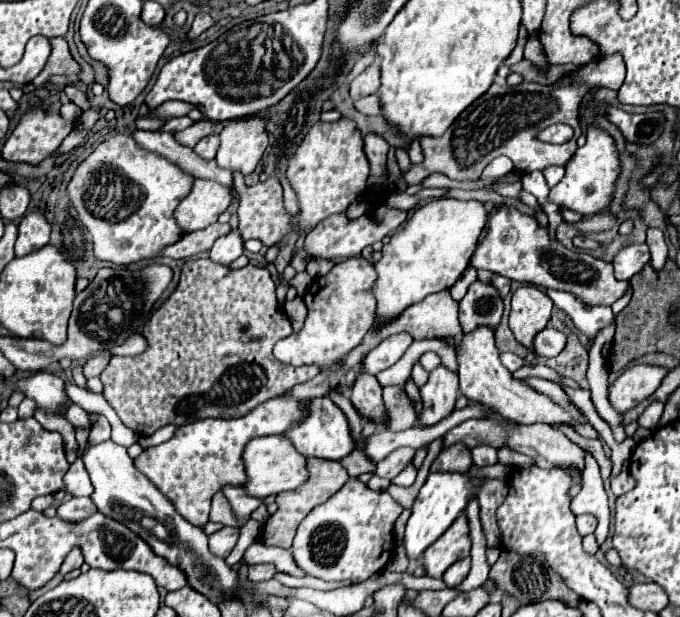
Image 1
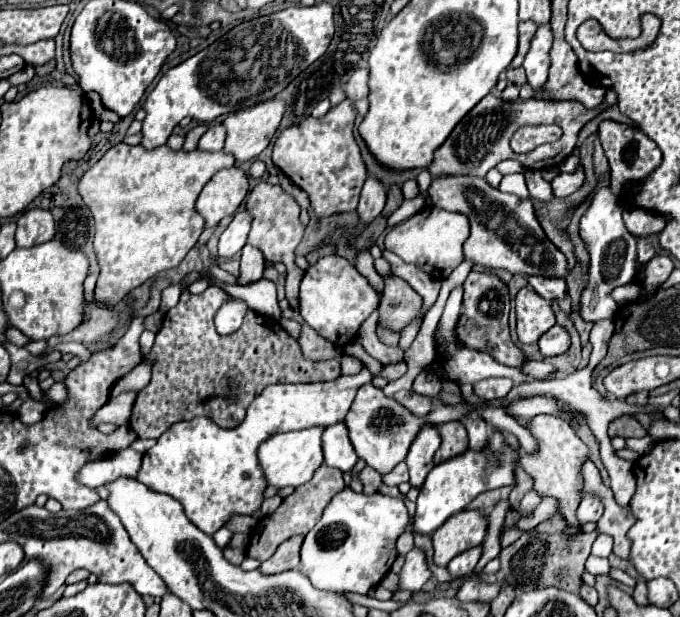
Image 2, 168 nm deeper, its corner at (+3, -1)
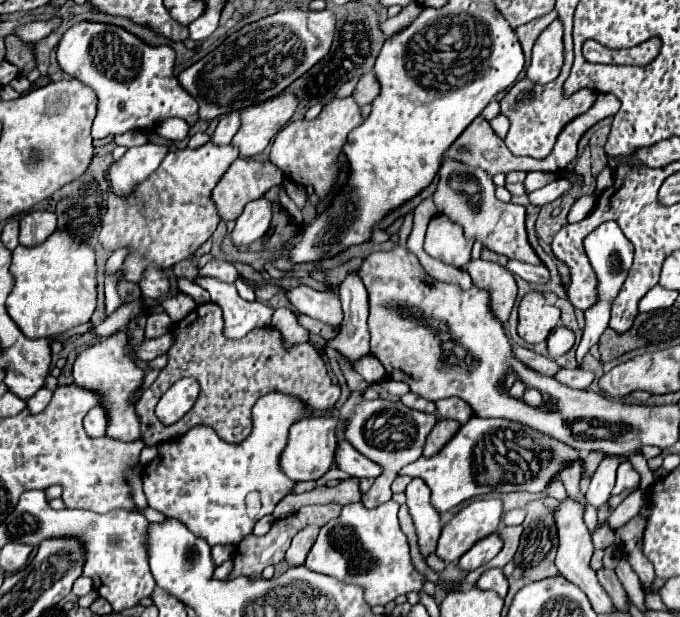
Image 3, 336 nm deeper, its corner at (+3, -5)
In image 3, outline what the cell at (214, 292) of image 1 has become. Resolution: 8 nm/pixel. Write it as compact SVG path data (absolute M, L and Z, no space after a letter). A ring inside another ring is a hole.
M214 303L198 305L186 319L176 323L174 335L176 343L168 351L168 365L142 393L136 405L138 417L142 421L142 439L146 445L158 445L162 441L176 439L196 425L212 427L226 443L242 443L252 431L250 409L262 395L272 391L300 397L300 401L312 413L326 413L334 409L340 397L340 387L332 385L324 359L310 343L294 345L288 351L282 347L280 333L272 327L252 329L244 339L226 339L222 311ZM182 377L194 377L202 391L186 417L166 427L154 415L154 407L160 397Z

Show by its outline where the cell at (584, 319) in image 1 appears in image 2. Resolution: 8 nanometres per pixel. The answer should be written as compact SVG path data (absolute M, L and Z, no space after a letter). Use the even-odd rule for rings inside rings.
M530 277L528 283L534 287L534 291L544 297L546 301L562 301L568 297L568 287L564 279L548 279L548 277Z

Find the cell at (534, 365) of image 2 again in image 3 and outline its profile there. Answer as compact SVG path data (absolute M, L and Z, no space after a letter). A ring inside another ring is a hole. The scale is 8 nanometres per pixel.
M562 369L558 375L554 375L560 383L566 383L568 387L574 389L588 389L590 383L594 381L594 373L592 371L584 371L584 369Z

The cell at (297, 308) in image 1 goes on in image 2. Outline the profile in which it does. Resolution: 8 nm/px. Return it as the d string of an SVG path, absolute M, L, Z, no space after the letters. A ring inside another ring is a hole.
M300 323L300 327L302 327L302 331L300 331L300 337L298 337L298 345L300 345L306 359L324 361L324 359L334 359L334 357L342 355L340 347L334 347L332 343L322 339L320 335L316 337L314 331L306 323Z

